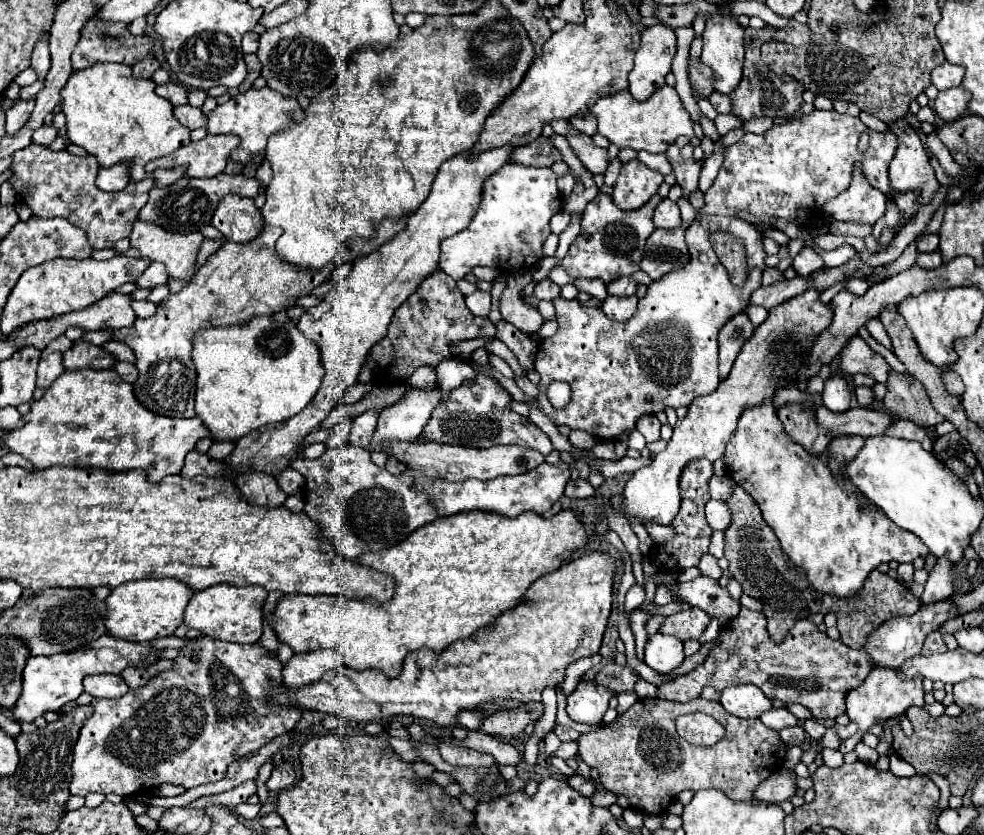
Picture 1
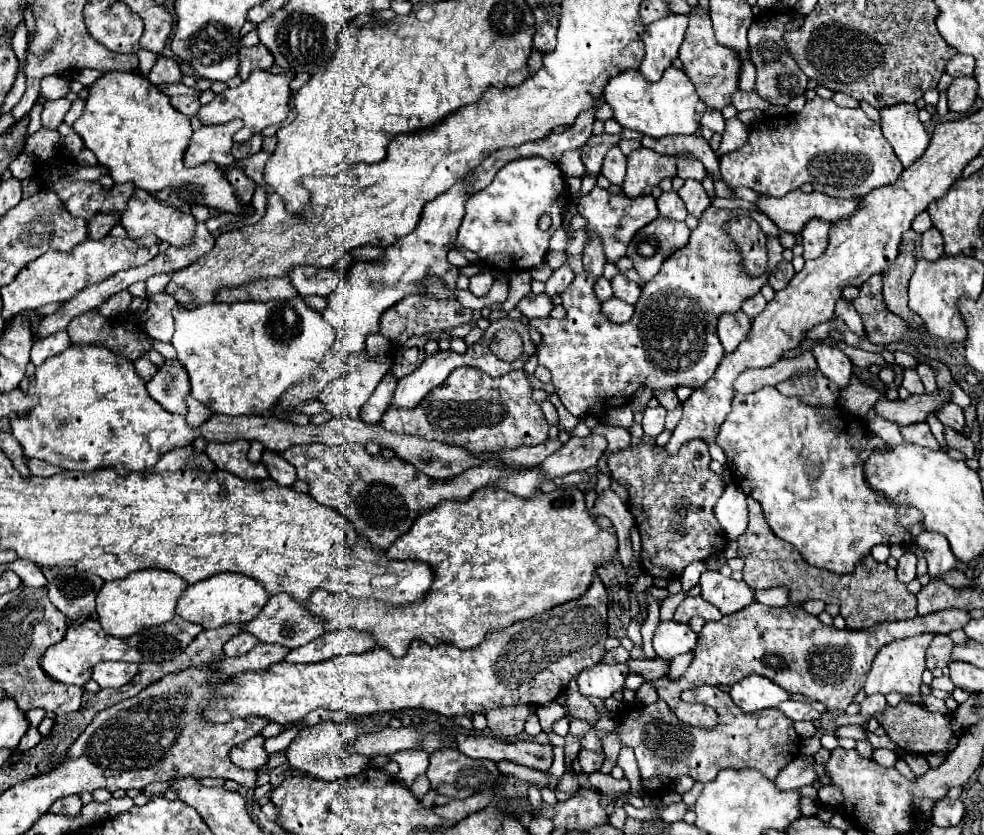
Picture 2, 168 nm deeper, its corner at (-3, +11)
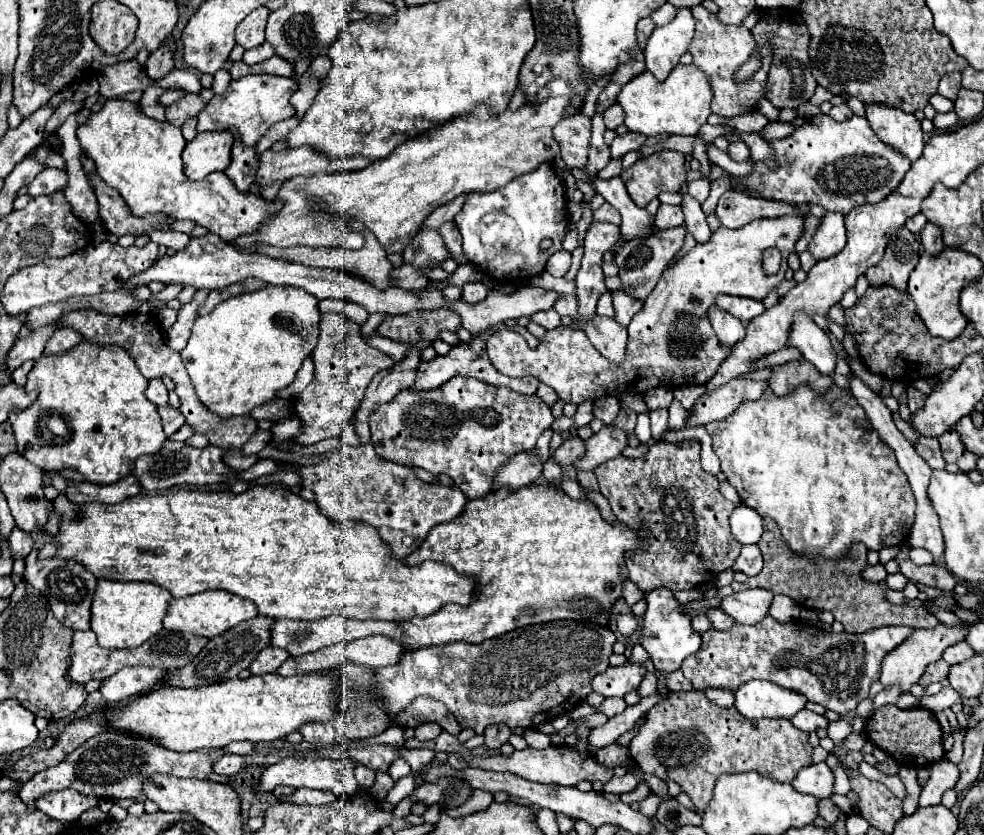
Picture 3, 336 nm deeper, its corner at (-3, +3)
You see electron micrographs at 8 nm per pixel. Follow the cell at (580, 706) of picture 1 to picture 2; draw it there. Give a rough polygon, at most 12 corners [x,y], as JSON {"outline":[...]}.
{"outline":[[597,664],[579,678],[583,696],[623,690],[627,664]]}

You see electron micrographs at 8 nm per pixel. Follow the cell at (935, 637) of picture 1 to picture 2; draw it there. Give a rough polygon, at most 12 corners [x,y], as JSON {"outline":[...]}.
{"outline":[[937,634],[927,648],[927,668],[947,668],[953,642]]}

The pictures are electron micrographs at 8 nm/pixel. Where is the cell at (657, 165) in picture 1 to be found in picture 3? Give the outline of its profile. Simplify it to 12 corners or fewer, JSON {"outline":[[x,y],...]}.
{"outline":[[693,180],[687,192],[705,202],[709,196],[709,180]]}

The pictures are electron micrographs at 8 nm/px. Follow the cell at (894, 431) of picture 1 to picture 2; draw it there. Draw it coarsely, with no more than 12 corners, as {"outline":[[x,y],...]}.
{"outline":[[929,424],[903,426],[901,434],[907,442],[939,448]]}

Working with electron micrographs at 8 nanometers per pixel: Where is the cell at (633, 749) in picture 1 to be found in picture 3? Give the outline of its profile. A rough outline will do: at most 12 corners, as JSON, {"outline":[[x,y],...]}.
{"outline":[[669,692],[631,740],[645,774],[705,810],[721,774],[791,782],[811,764],[789,720]]}

